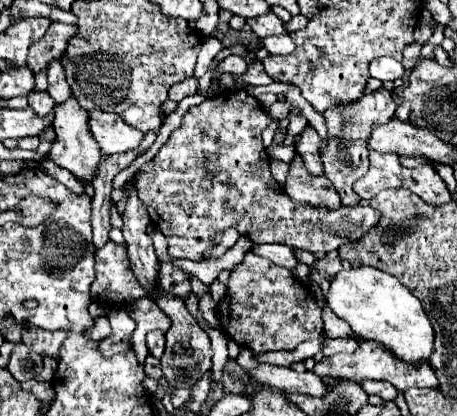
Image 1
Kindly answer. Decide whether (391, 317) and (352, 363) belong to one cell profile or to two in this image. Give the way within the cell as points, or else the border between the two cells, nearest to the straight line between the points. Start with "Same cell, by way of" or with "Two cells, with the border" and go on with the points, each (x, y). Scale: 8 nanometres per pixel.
Two cells, with the border (360, 340), (381, 344), (381, 347), (387, 348), (394, 358), (402, 360), (406, 364), (411, 364), (413, 367), (429, 362)

